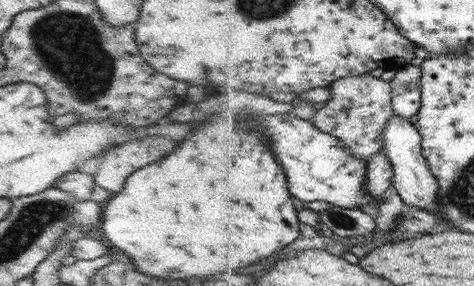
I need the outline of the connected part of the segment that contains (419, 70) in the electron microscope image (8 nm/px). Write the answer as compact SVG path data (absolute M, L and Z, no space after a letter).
M406 65L399 68L391 81L394 91L395 110L397 115L411 117L423 109L423 67Z

